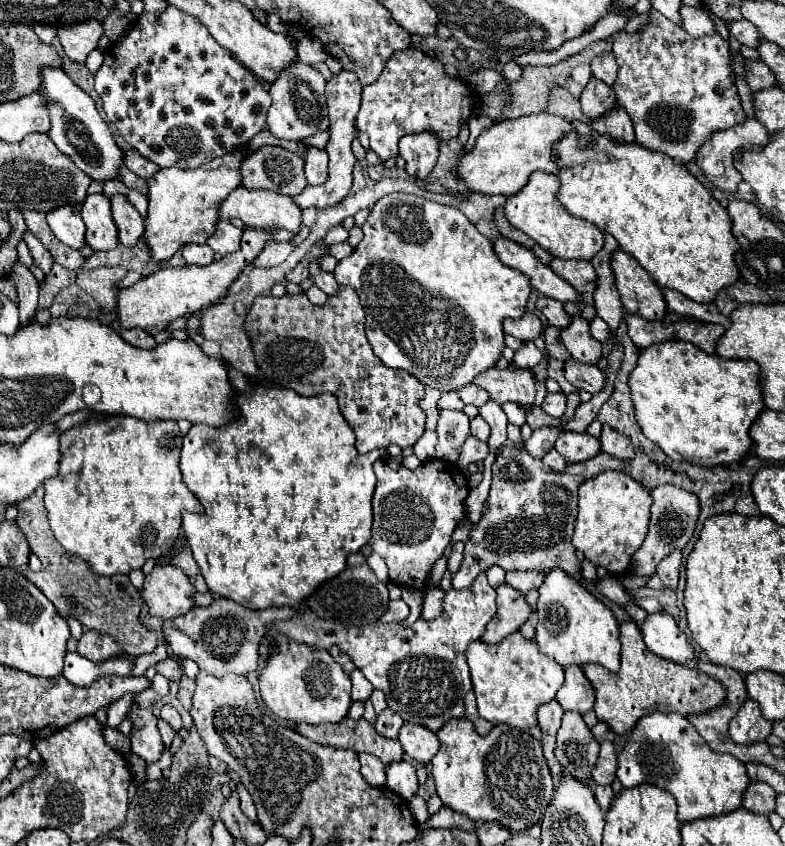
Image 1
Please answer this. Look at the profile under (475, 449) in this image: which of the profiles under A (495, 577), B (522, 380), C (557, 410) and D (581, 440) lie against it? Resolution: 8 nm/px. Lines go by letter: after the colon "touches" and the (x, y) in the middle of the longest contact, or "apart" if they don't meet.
A: apart
B: apart
C: apart
D: apart

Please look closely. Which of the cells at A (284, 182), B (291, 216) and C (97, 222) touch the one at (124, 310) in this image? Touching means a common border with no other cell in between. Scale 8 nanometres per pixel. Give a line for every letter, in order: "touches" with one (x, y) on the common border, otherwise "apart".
A: apart
B: touches (259, 229)
C: apart

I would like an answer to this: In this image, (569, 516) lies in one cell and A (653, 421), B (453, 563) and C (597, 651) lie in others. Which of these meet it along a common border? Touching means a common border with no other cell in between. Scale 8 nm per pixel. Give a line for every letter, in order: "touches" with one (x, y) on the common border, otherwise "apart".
A: apart
B: touches (462, 559)
C: touches (559, 568)

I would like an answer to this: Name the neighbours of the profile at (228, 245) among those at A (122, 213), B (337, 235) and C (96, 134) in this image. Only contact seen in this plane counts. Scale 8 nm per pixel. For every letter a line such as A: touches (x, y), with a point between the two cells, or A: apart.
A: apart
B: apart
C: apart

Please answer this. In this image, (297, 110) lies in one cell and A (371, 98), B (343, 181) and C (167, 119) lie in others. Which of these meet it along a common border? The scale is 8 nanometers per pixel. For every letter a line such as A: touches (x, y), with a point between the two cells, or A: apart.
A: apart
B: touches (326, 106)
C: touches (270, 105)

